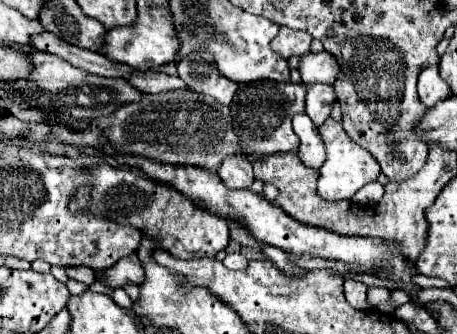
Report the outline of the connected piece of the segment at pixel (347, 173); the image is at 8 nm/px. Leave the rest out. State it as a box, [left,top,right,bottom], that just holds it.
[318,118,380,202]

